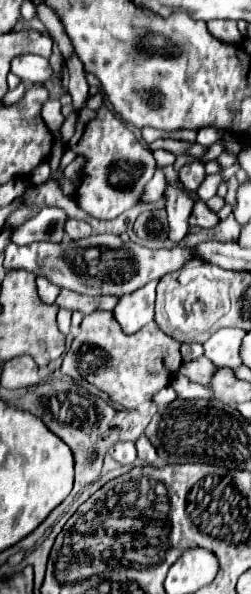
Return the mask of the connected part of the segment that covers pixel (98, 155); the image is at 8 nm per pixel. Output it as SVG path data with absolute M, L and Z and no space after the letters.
M107 107L95 111L87 123L79 123L79 131L75 137L71 137L67 147L87 159L75 197L85 213L95 219L111 221L141 203L145 185L155 173L155 159L151 151L141 141L137 141L125 123L117 119Z

